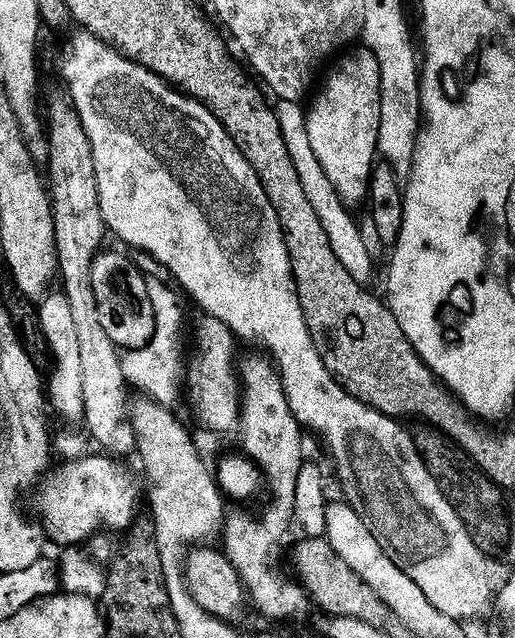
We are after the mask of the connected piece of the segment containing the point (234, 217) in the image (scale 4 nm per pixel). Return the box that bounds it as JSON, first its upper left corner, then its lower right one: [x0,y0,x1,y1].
[62,30,496,622]

